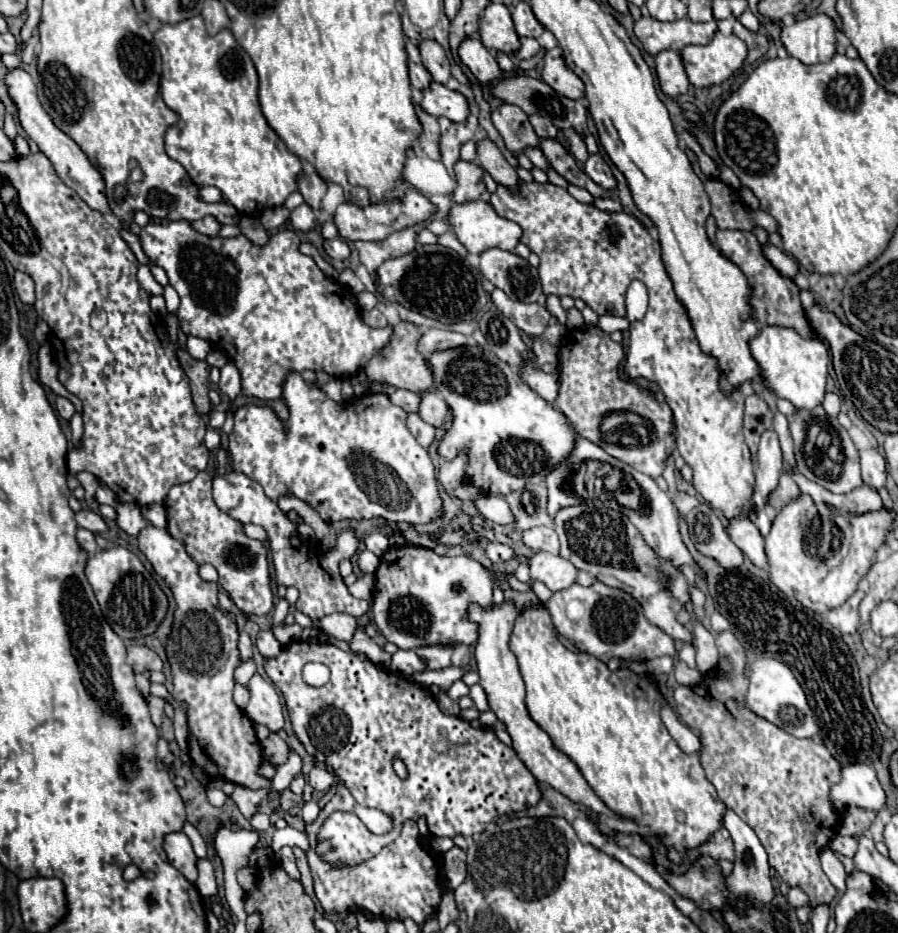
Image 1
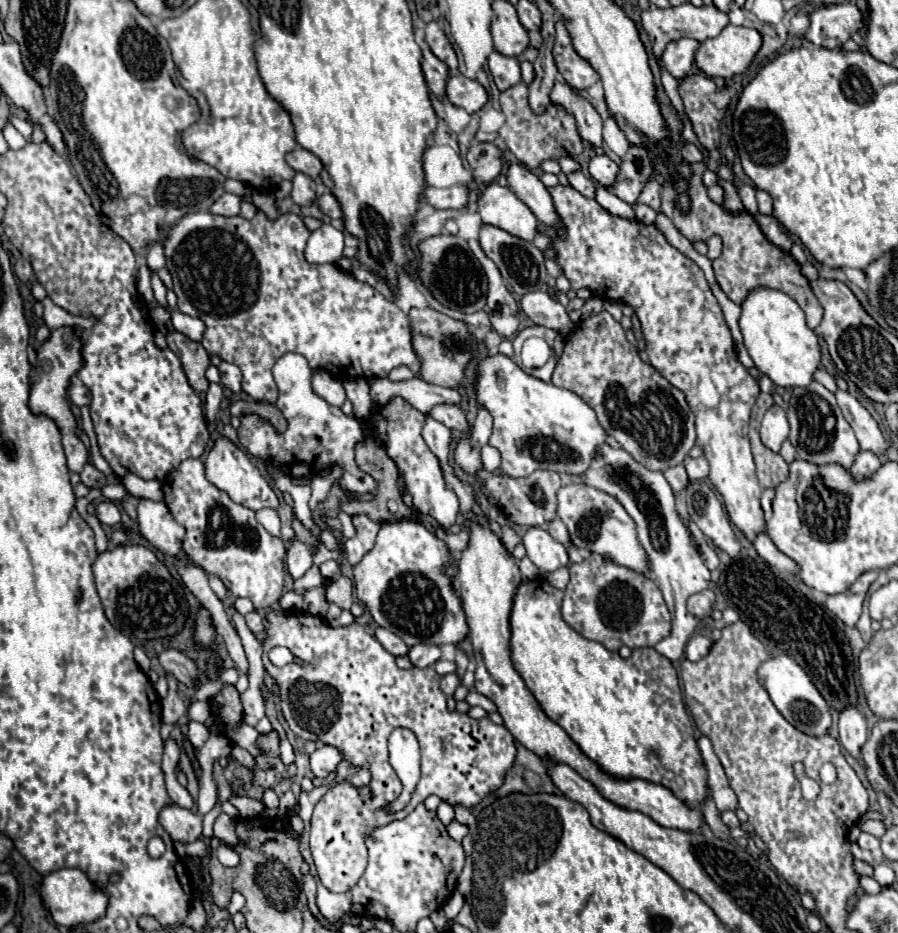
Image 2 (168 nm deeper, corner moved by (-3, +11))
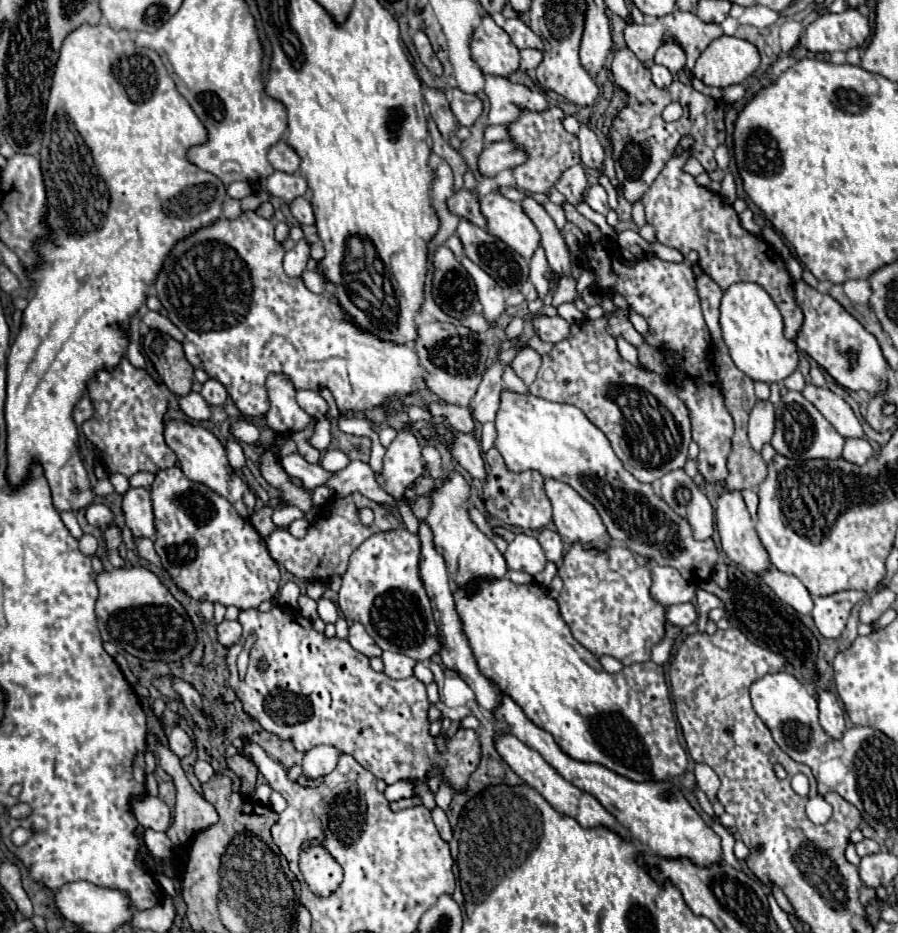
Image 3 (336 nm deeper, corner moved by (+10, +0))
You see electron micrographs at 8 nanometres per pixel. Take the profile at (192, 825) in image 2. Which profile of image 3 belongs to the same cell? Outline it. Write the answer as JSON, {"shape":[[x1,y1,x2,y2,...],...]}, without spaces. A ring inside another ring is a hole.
{"shape":[[145,795,143,799,137,799,131,803,133,815,139,821,139,825,143,827,151,827,155,831,167,831,169,829,169,807,153,795]]}

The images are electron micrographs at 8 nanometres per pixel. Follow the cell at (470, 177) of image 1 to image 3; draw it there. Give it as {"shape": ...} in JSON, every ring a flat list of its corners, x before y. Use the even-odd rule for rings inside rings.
{"shape":[[511,139,489,143,479,157,479,171,485,177,495,177,505,169,513,169,527,161,523,147,515,145]]}

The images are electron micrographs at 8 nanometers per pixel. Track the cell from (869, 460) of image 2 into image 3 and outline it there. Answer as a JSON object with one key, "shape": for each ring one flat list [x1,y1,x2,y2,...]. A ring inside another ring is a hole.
{"shape":[[849,437,849,439,845,439,843,459,863,465,871,457,871,453,873,453,873,449,871,449,871,445,869,445,869,441,865,437,859,437,859,439]]}

